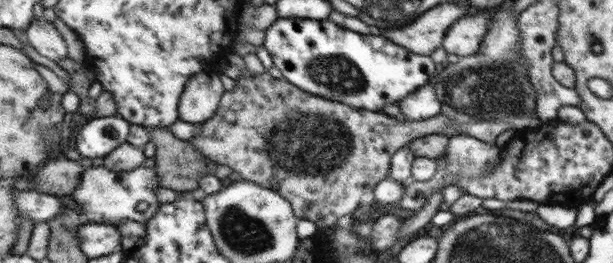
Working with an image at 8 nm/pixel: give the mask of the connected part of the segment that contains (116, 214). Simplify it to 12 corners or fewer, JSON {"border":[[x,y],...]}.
{"border":[[159,171],[83,174],[72,198],[87,223],[152,222]]}

